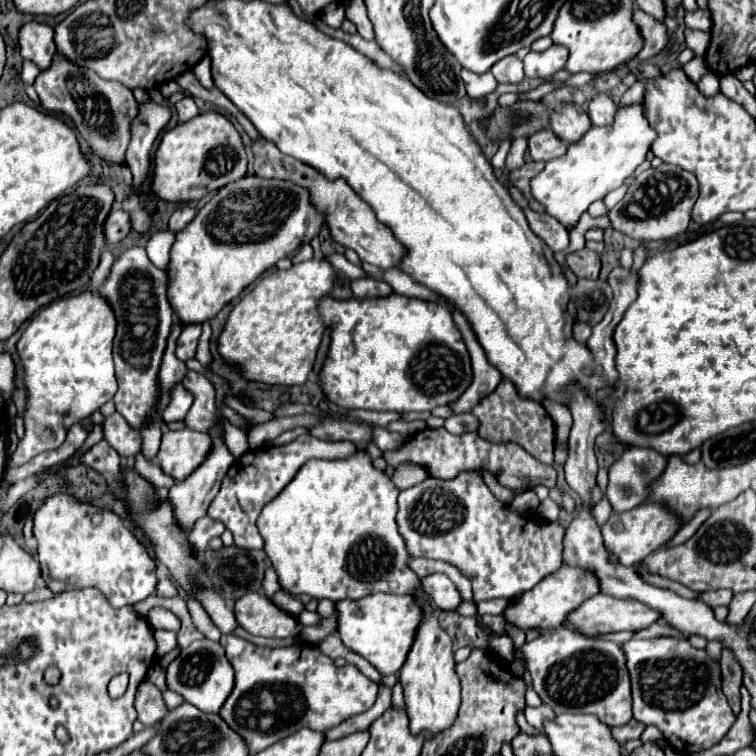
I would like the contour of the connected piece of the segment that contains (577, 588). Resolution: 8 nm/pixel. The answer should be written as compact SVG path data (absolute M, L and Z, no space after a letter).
M562 566L560 570L552 572L552 576L540 580L540 584L536 588L532 588L532 592L524 592L524 596L516 596L510 602L510 606L506 606L504 618L508 624L518 626L522 630L558 628L570 610L578 608L586 598L590 598L598 592L600 592L600 588L598 588L598 580L594 574L580 570L580 568Z

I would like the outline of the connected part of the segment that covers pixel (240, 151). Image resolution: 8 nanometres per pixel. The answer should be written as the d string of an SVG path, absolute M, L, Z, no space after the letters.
M218 112L198 114L194 120L168 130L154 152L152 192L166 202L196 202L246 174L246 152L236 128Z

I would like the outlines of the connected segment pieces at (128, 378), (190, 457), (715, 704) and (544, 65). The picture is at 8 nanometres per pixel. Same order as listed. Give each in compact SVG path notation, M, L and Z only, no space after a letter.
M128 248L118 256L104 288L100 288L100 294L108 298L118 320L114 338L114 364L118 378L118 392L114 396L116 410L132 428L140 428L140 420L156 408L156 372L160 370L166 338L170 336L174 320L174 312L166 300L166 274L148 260L144 248Z
M190 428L164 430L156 460L168 476L172 476L174 480L184 480L208 454L208 440L208 434Z
M678 638L628 640L622 648L628 658L636 720L656 726L676 752L700 752L724 738L736 716L720 688L720 664Z
M552 44L544 52L528 52L524 58L524 72L528 78L548 80L564 68L568 62L568 50L560 44Z

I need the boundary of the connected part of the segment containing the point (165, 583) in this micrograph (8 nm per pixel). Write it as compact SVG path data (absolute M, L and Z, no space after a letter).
M162 578L159 581L156 587L156 593L159 596L168 596L170 592L171 597L178 596L178 588L173 584L170 578Z

